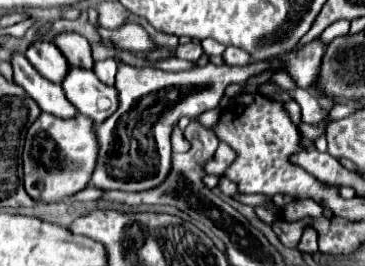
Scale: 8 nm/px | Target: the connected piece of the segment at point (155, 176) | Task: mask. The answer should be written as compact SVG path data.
M313 40L311 44L303 44L295 52L283 54L281 60L273 60L273 62L251 62L247 66L205 64L201 68L189 68L183 72L163 72L163 70L155 70L155 68L133 68L133 66L127 66L123 62L117 62L119 72L115 76L115 88L119 92L119 108L117 108L117 112L113 112L113 116L109 116L103 124L97 126L99 162L97 162L97 168L93 172L91 184L97 188L103 188L103 190L123 190L123 192L143 192L143 190L155 188L157 184L161 184L161 180L165 180L165 176L169 176L169 164L171 164L169 134L181 116L195 118L197 114L203 114L211 108L217 108L217 102L221 100L227 86L231 86L231 84L243 86L245 80L249 80L249 76L255 76L257 72L263 72L265 68L273 68L277 72L279 70L287 72L297 88L305 88L311 92L311 88L319 76L323 52L325 52L325 44L321 40Z

